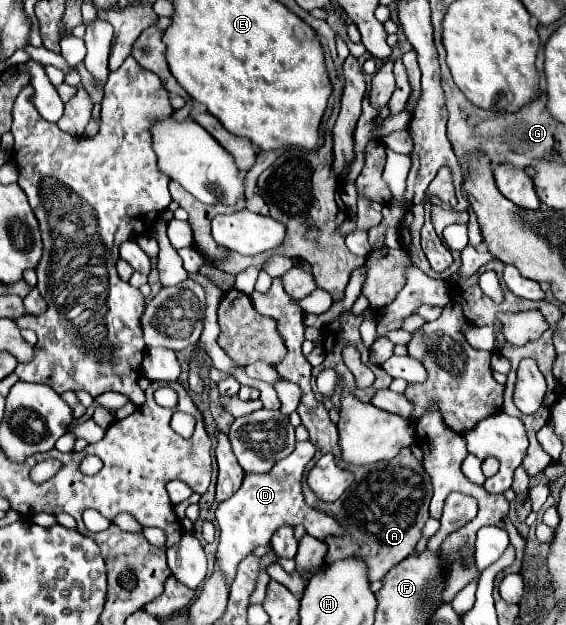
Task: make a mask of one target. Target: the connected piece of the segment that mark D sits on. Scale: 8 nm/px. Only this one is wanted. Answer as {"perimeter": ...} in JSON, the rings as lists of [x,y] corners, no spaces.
{"perimeter":[[[297,442],[297,448],[283,460],[279,460],[271,472],[265,474],[249,474],[245,472],[241,488],[227,500],[223,500],[217,510],[217,524],[219,524],[219,550],[217,550],[217,562],[223,574],[227,576],[227,584],[233,582],[237,564],[251,554],[257,546],[267,546],[271,536],[281,526],[305,526],[307,534],[315,536],[317,540],[325,540],[327,536],[343,536],[343,528],[339,528],[339,522],[311,506],[305,504],[303,492],[301,492],[301,474],[307,466],[307,462],[315,456],[317,448],[313,442]]]}

